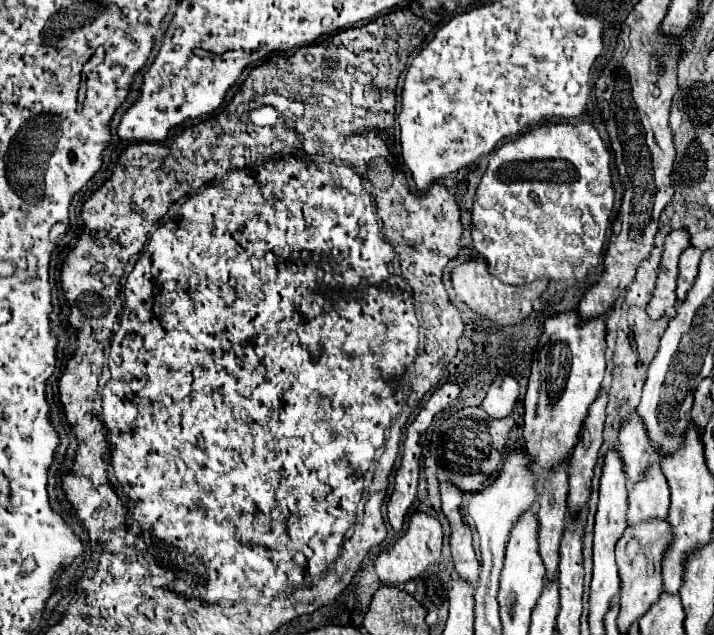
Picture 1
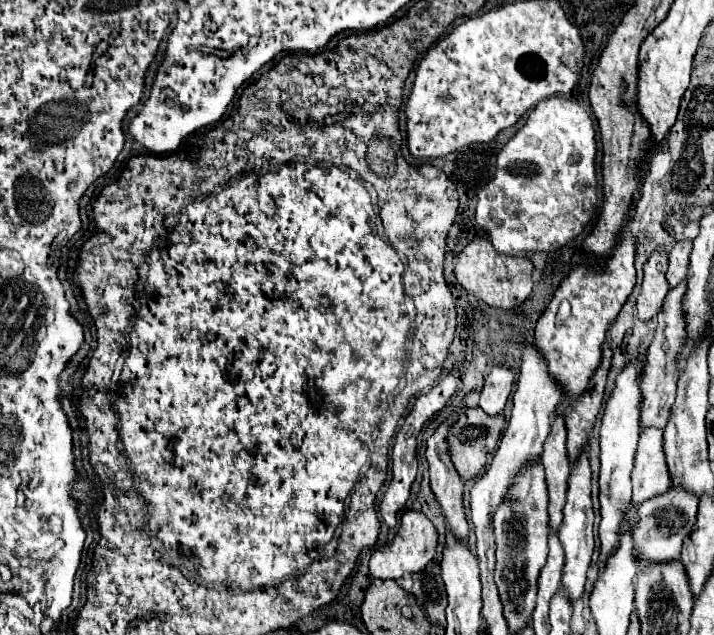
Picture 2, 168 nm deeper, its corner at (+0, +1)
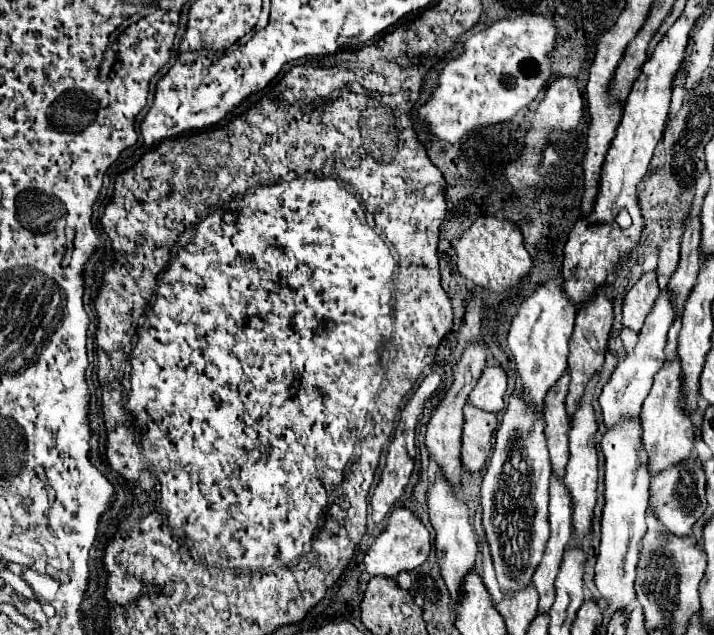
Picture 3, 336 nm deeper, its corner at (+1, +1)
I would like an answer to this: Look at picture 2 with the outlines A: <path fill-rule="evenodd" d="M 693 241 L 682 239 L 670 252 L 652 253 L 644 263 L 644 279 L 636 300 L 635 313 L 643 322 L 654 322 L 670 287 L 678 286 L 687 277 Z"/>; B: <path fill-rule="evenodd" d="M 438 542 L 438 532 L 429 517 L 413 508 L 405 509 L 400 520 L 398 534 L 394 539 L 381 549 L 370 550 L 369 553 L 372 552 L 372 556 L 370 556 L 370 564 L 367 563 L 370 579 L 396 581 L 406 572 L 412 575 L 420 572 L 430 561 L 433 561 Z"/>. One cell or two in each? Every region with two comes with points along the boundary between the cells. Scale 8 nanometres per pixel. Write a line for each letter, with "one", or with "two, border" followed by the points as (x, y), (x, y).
A: two, border (667, 254), (665, 279), (671, 286)
B: one

